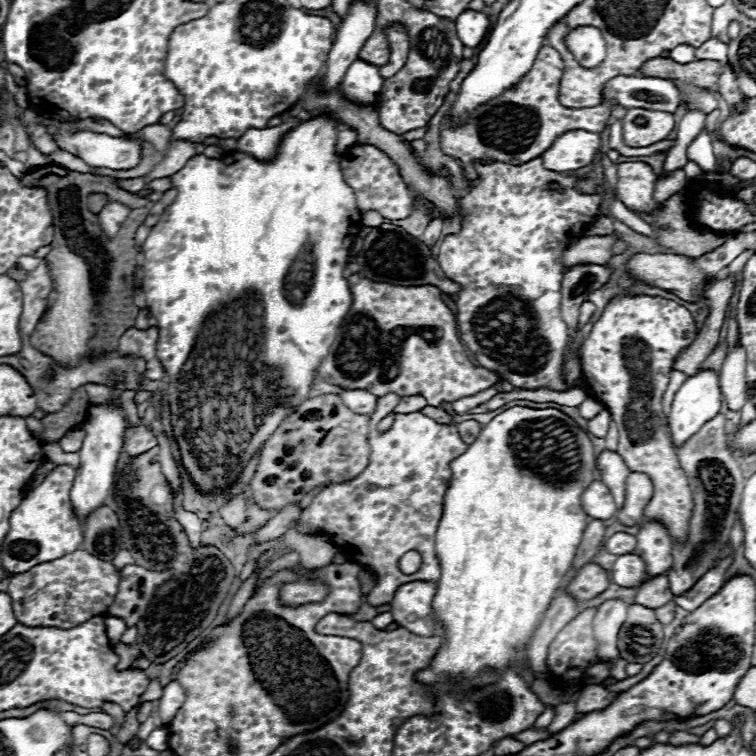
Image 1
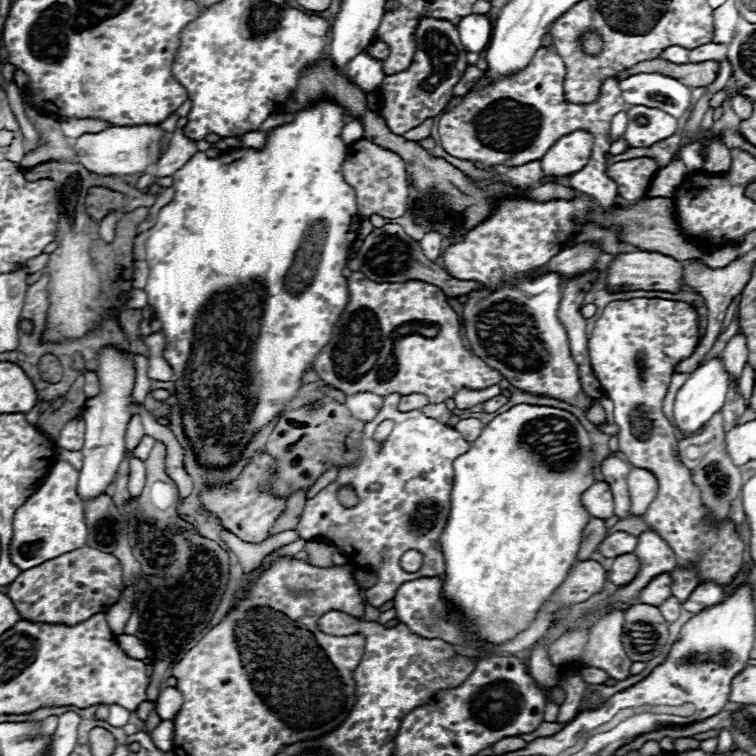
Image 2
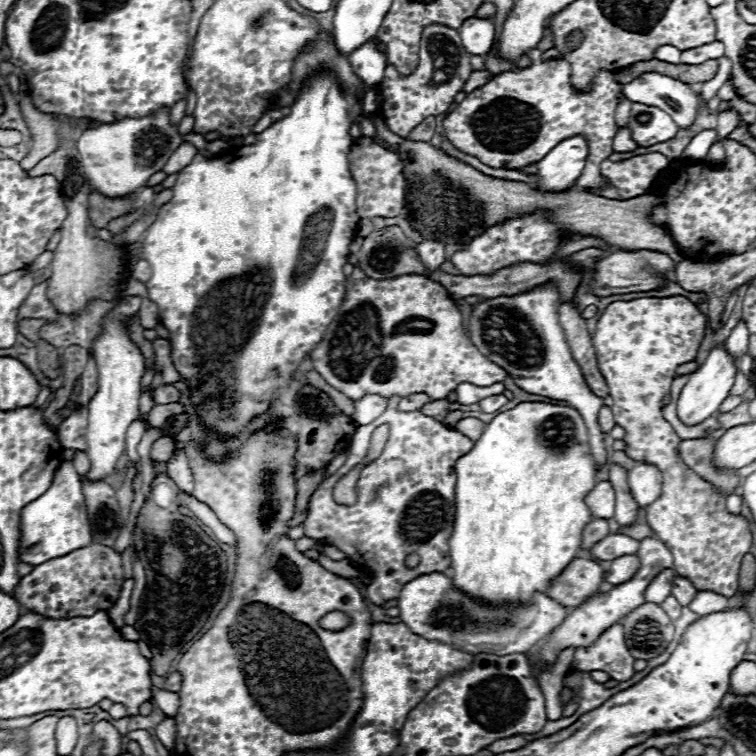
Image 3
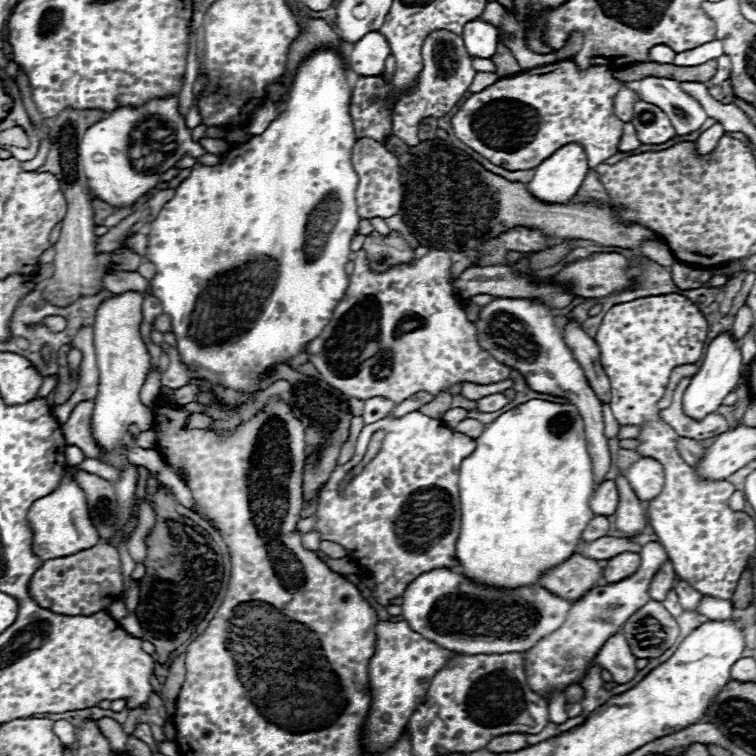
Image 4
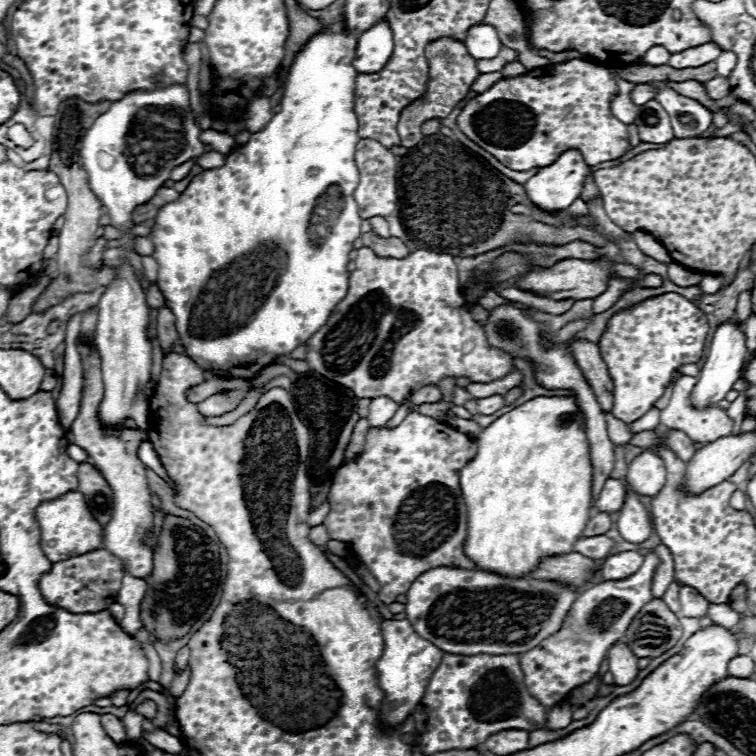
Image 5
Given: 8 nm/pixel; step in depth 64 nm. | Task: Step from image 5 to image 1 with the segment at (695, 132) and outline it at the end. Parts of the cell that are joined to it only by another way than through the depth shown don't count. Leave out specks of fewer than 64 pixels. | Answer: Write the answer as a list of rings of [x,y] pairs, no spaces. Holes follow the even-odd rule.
[[[616,76],[614,80],[606,82],[604,86],[604,96],[614,96],[620,106],[624,108],[636,108],[644,106],[646,110],[664,110],[674,114],[680,108],[682,102],[682,92],[678,86],[668,80],[668,78],[658,78],[658,76]]]

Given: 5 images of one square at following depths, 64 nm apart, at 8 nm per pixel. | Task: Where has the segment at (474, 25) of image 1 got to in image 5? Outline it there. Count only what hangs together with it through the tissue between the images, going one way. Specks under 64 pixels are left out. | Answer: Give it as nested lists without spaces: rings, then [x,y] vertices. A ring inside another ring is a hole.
[[[488,24],[472,26],[468,30],[464,44],[466,44],[468,52],[472,54],[472,58],[476,58],[476,60],[494,58],[494,56],[498,56],[500,48],[502,48],[502,42],[500,42],[494,26],[488,26]]]

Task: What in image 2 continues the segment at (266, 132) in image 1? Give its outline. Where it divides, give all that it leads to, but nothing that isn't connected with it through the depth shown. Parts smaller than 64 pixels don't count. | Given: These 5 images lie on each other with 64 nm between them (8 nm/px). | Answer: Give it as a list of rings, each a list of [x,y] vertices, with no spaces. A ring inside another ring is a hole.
[[[248,132],[244,136],[240,136],[240,146],[242,148],[262,148],[266,140],[266,132]]]

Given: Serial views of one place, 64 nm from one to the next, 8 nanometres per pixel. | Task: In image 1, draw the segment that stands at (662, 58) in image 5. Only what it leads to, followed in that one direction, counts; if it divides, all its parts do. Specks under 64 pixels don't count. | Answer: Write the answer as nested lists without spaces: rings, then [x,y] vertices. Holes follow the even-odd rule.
[[[676,46],[674,50],[668,52],[668,58],[672,58],[674,62],[680,62],[680,64],[688,64],[688,62],[696,60],[692,46]]]

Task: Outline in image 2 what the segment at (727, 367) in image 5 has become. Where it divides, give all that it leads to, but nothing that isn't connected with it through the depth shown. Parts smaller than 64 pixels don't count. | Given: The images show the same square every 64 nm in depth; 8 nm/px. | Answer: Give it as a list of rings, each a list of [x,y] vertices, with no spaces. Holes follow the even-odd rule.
[[[712,358],[706,364],[702,364],[698,370],[694,370],[688,376],[686,384],[676,394],[674,418],[676,418],[678,428],[682,432],[692,432],[692,430],[698,430],[702,424],[706,424],[724,406],[728,386],[730,386],[730,374],[724,370],[724,360],[722,358]]]

